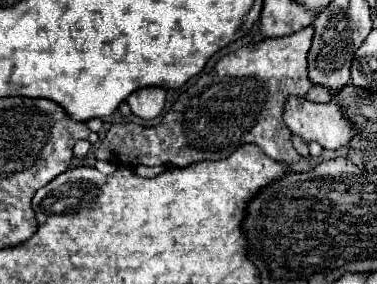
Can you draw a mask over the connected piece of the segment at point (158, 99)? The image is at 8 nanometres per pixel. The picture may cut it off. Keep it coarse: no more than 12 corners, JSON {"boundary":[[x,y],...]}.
{"boundary":[[145,87],[129,95],[131,113],[155,119],[165,105],[165,91]]}

